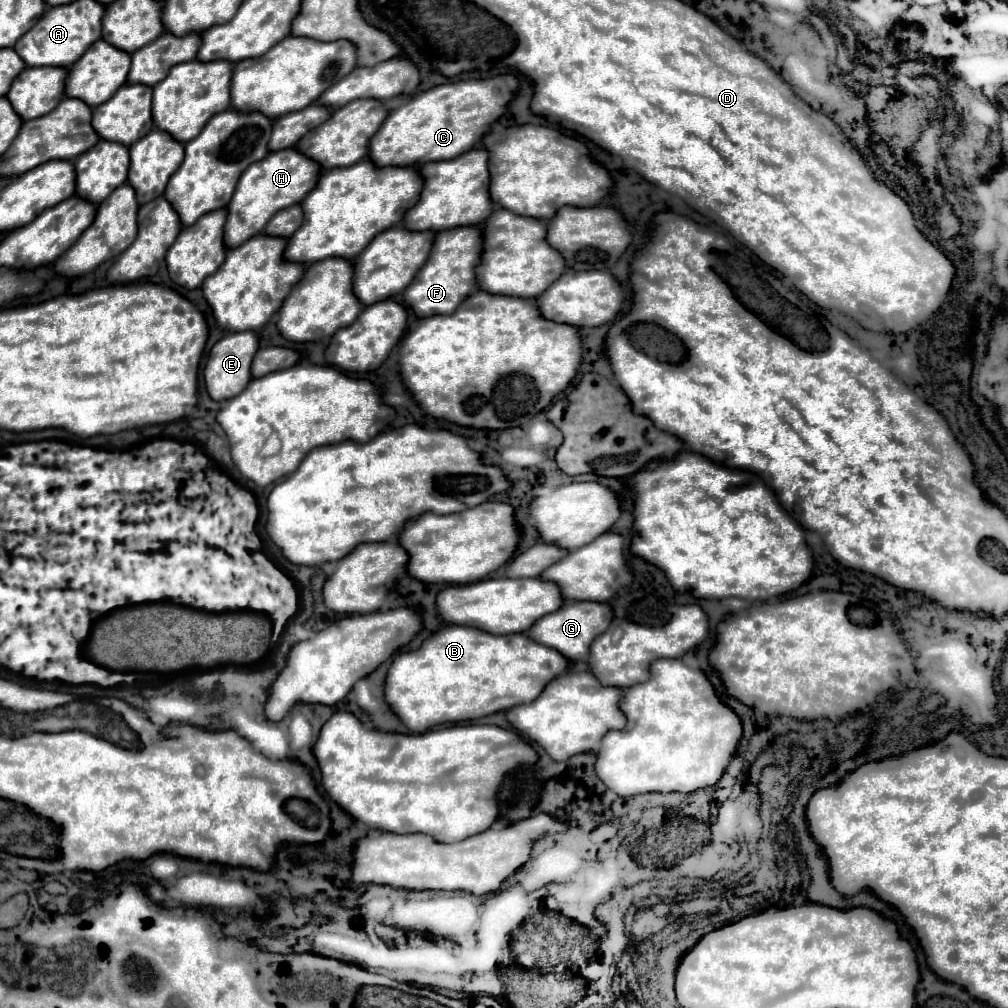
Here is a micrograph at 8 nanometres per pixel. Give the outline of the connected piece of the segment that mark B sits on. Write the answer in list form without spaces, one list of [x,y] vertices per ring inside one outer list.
[[[452,624],[438,630],[418,650],[400,652],[394,658],[386,678],[386,700],[412,732],[426,732],[444,722],[478,720],[494,712],[510,710],[512,706],[532,702],[532,698],[538,698],[540,690],[544,690],[548,682],[568,670],[568,660],[558,650],[540,646],[536,640],[528,638],[528,634],[490,634],[472,626]]]

